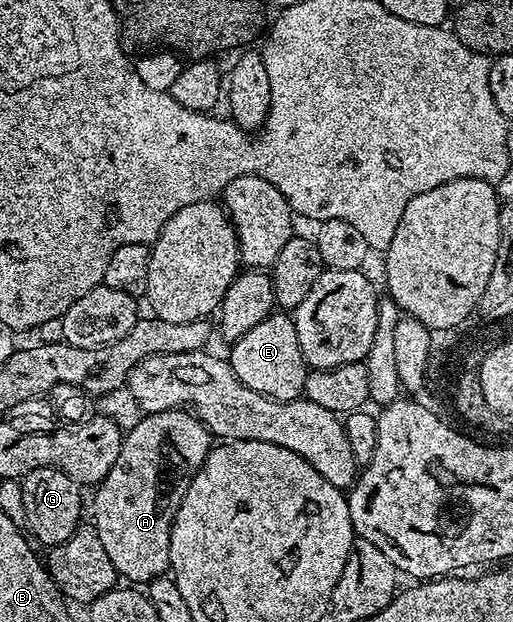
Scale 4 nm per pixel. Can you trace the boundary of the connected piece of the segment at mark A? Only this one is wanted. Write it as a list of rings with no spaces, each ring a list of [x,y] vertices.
[[[184,408],[142,415],[141,421],[124,433],[115,466],[111,466],[107,478],[96,485],[91,517],[91,523],[99,532],[100,541],[111,558],[111,565],[122,581],[133,586],[145,586],[155,577],[164,576],[170,571],[169,547],[173,519],[183,502],[183,494],[187,494],[187,486],[209,457],[209,440],[211,433],[205,423]]]

